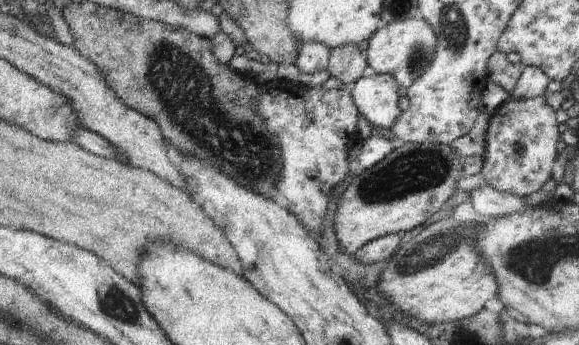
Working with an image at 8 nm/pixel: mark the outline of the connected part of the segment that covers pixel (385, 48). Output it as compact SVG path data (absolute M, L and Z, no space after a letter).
M423 16L412 17L403 21L383 24L369 40L369 46L365 53L370 71L394 75L398 84L408 89L429 69L438 45L438 35L434 27Z

